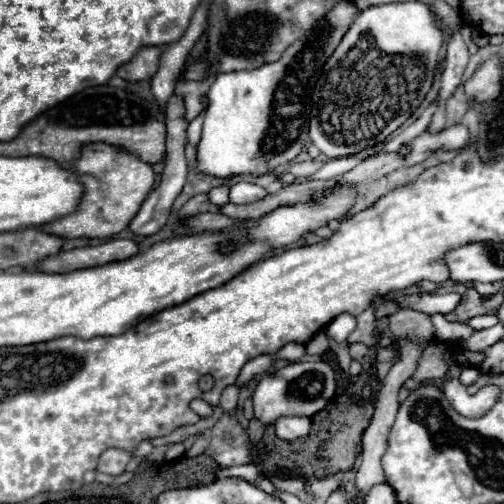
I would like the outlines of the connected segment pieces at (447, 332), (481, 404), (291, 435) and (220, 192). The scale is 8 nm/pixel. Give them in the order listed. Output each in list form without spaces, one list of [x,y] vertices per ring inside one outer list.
[[[431,314],[431,324],[435,328],[435,338],[443,340],[443,342],[465,342],[471,334],[473,328],[461,322],[447,322],[443,314]]]
[[[453,364],[449,368],[451,372],[451,378],[443,382],[443,392],[449,400],[449,404],[465,418],[475,418],[475,416],[483,416],[483,412],[487,412],[497,396],[485,396],[485,394],[475,394],[475,396],[469,396],[465,386],[461,384],[459,376],[461,376],[461,366],[459,364]]]
[[[283,416],[275,422],[275,432],[281,440],[293,442],[299,438],[305,438],[309,434],[311,420],[309,418],[299,418],[299,416]]]
[[[219,186],[219,188],[213,188],[209,192],[209,200],[217,206],[225,206],[229,204],[229,186]]]

